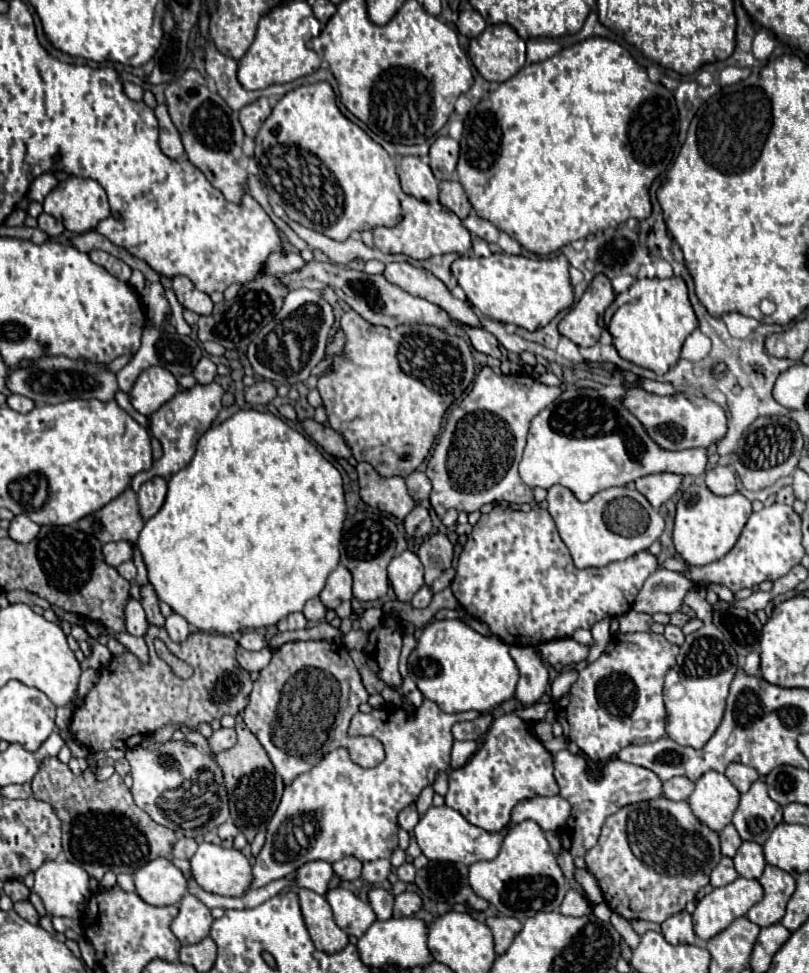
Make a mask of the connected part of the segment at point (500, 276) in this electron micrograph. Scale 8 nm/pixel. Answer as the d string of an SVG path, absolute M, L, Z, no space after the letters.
M491 254L489 258L459 256L453 262L451 272L477 310L497 322L509 322L525 330L547 326L561 310L567 310L573 304L569 262L563 254L537 260L509 254Z

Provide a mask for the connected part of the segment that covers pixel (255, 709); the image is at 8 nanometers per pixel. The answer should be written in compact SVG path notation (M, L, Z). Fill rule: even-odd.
M327 640L287 642L273 652L273 660L267 668L259 672L255 686L259 686L261 690L251 692L251 700L243 712L243 720L247 722L247 728L257 736L261 746L267 750L277 774L283 778L285 784L289 784L293 782L295 776L311 770L317 762L321 762L323 754L339 746L347 746L349 722L359 710L359 704L367 702L369 694L343 644L327 642Z

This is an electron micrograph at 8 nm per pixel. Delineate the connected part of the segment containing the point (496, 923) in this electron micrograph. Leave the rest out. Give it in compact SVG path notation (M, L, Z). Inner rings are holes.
M491 916L487 918L487 926L493 932L495 938L495 952L501 956L507 952L507 948L511 946L513 938L521 932L523 924L517 918L507 918L507 916Z

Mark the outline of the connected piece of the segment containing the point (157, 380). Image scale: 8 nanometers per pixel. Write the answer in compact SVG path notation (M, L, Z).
M151 366L141 372L133 390L129 392L129 398L137 412L149 416L157 408L161 408L161 404L169 402L175 396L177 388L177 378L169 370L161 366Z

